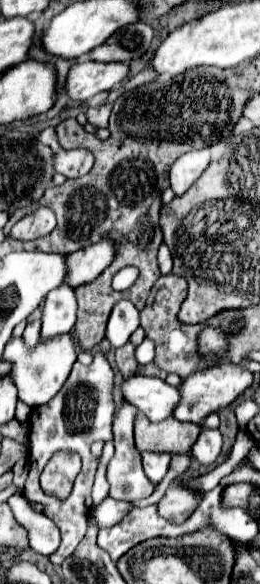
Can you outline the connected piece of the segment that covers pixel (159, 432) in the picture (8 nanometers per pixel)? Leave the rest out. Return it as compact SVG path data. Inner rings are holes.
M141 413L135 417L135 445L141 453L187 453L191 451L199 433L201 427L197 423L181 423L173 417L161 423L151 423Z

